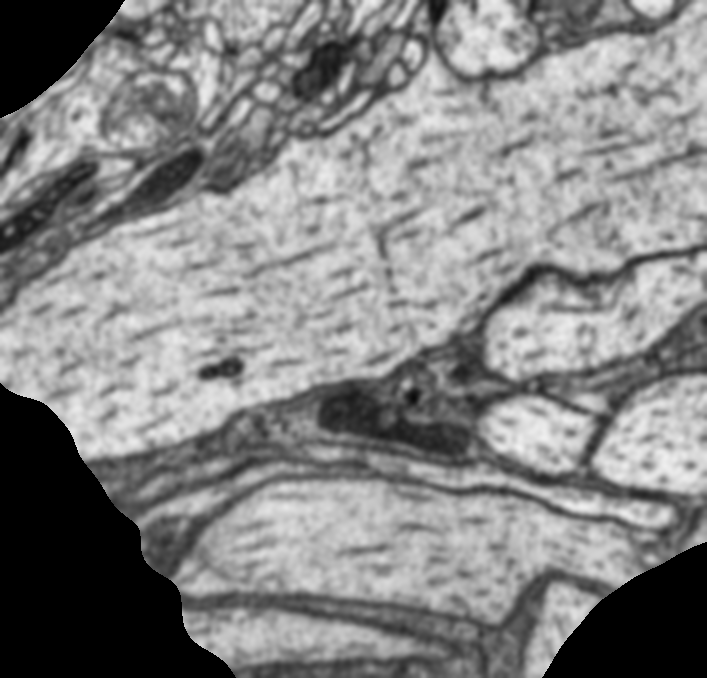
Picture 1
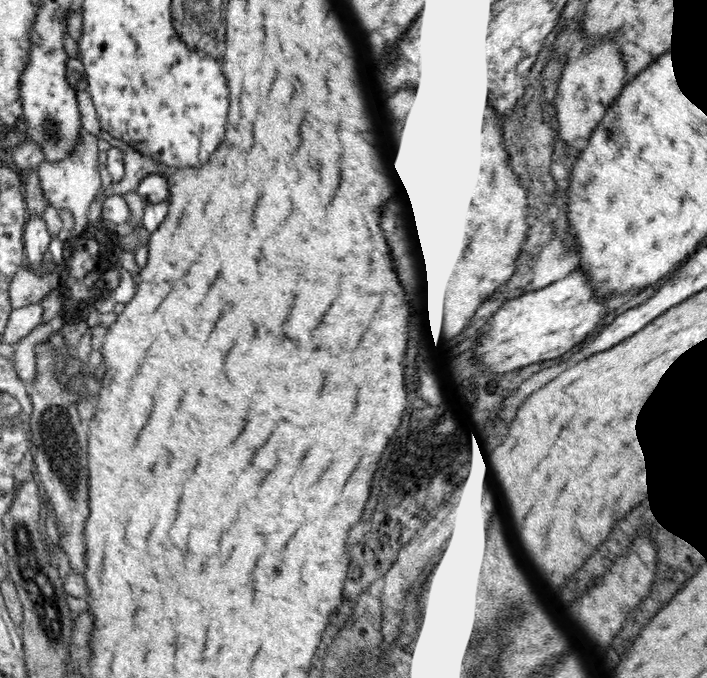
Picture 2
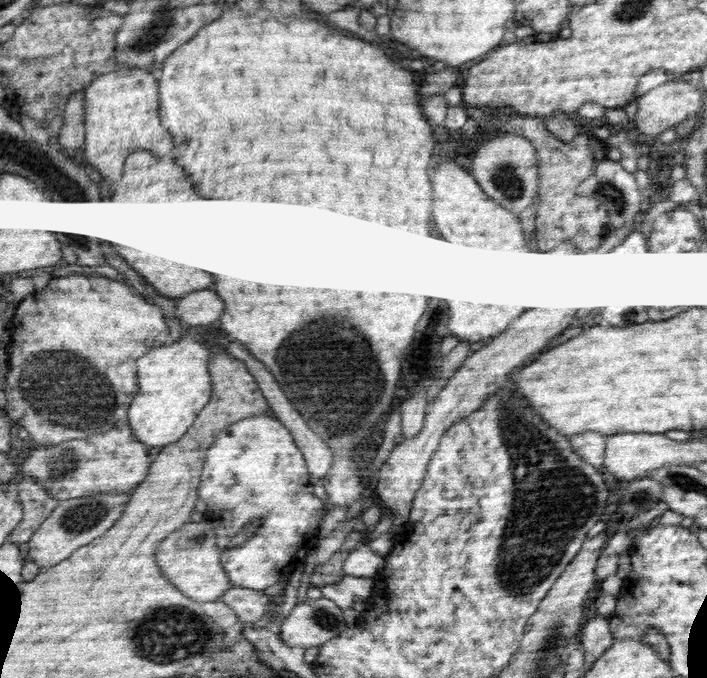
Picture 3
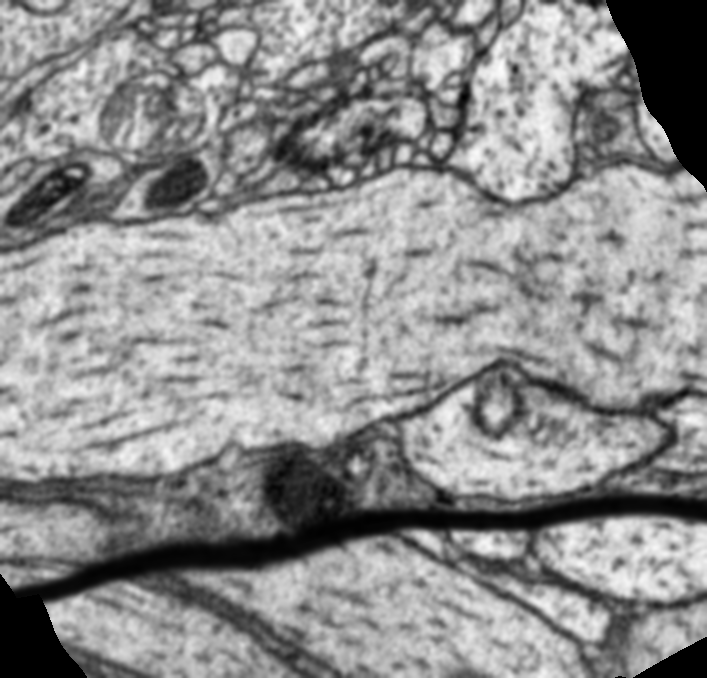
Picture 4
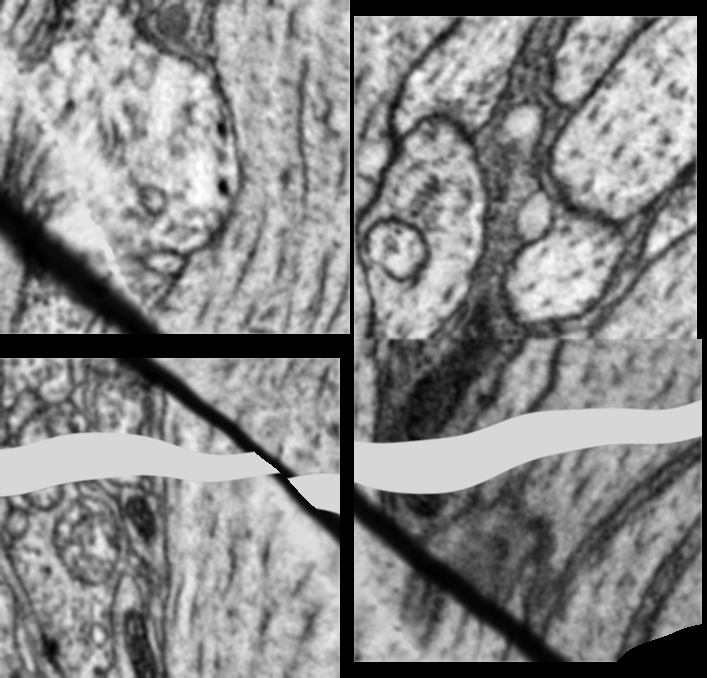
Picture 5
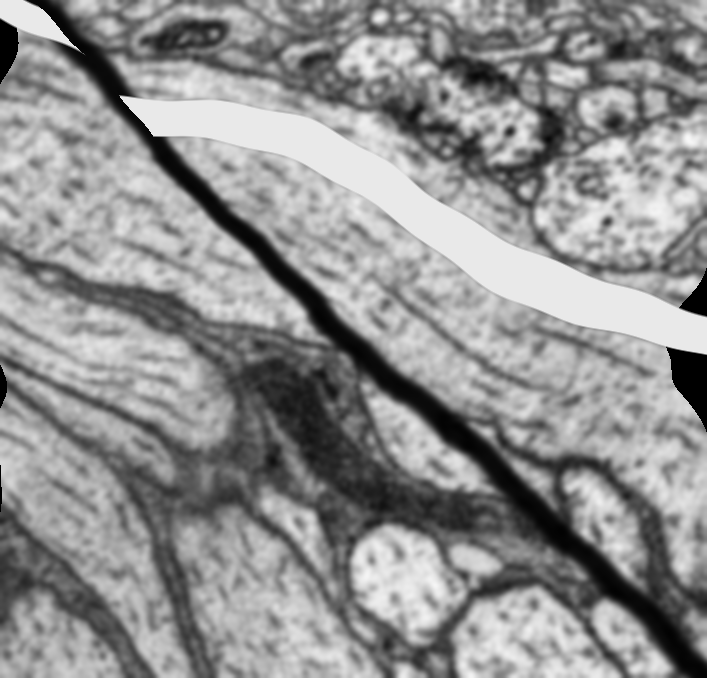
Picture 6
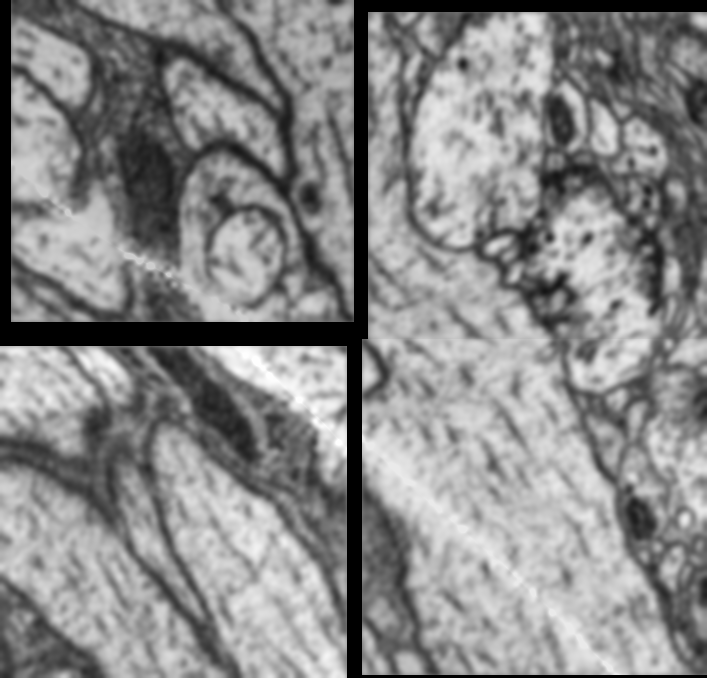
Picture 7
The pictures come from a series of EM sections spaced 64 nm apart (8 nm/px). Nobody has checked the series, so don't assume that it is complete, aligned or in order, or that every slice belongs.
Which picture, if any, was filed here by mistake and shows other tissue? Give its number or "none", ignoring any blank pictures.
3

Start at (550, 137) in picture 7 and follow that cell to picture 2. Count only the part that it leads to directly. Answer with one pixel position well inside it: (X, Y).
(73, 183)

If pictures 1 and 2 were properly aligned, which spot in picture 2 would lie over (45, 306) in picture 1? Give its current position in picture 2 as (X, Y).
(134, 651)

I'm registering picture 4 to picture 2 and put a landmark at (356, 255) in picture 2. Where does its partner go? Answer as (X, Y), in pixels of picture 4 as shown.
(453, 359)

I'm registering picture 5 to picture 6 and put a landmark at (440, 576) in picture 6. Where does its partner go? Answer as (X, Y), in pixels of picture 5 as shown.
(564, 231)

